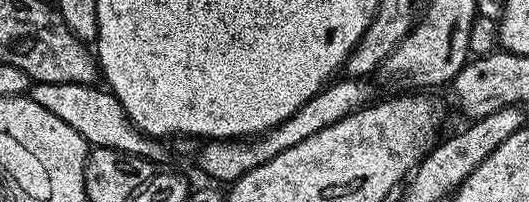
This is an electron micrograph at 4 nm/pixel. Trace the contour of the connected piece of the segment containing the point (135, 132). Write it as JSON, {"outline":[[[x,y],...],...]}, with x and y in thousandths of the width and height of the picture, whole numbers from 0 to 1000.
{"outline":[[[66,401],[53,446],[53,475],[83,550],[98,550],[106,589],[121,589],[136,649],[151,649],[151,668],[163,698],[164,723],[180,738],[217,738],[234,748],[242,767],[268,777],[276,797],[289,797],[293,822],[306,827],[321,777],[321,738],[312,693],[284,678],[268,658],[242,589],[227,490],[210,460],[206,436],[183,441],[183,416],[172,411],[83,411]]]}

